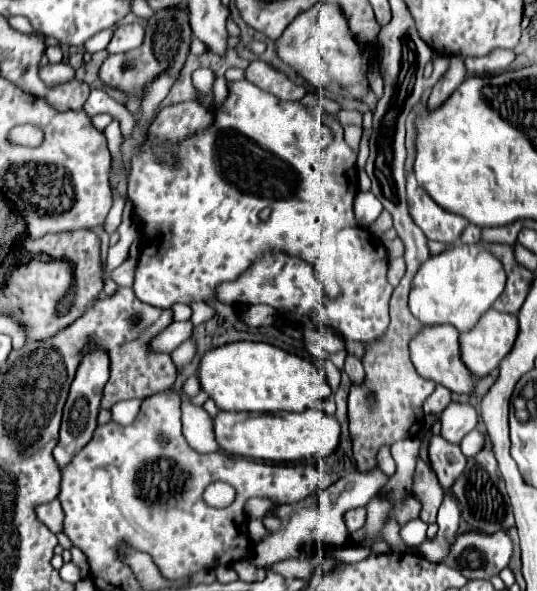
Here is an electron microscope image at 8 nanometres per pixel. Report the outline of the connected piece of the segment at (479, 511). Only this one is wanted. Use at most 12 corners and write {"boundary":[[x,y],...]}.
{"boundary":[[486,434],[452,492],[468,526],[514,526],[512,506]]}

